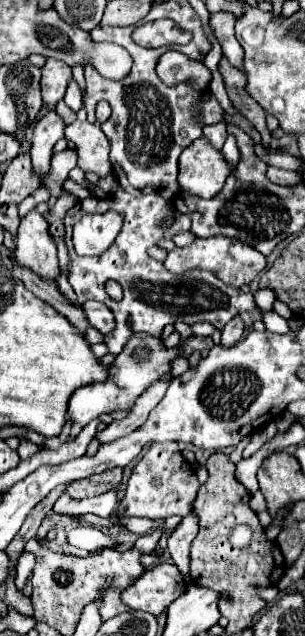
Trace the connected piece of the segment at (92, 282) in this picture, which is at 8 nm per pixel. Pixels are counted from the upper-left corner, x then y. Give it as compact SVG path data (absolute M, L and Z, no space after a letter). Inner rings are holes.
M118 190L116 198L110 198L110 208L124 214L124 226L116 238L116 242L102 252L100 256L88 256L80 258L72 248L72 226L84 216L84 210L102 210L106 204L96 202L96 198L88 198L86 202L78 202L68 214L66 214L66 246L70 250L70 262L68 262L68 282L74 288L78 298L98 300L104 302L116 316L116 328L112 334L106 336L106 344L112 354L120 354L126 342L132 338L132 334L150 334L160 338L162 328L166 324L174 322L210 322L214 328L222 330L224 324L240 314L240 312L252 312L258 310L252 294L244 294L240 290L228 290L224 282L220 282L212 272L208 270L192 270L184 274L172 274L164 268L162 262L156 262L148 256L148 248L156 244L156 240L164 236L174 236L178 232L184 232L190 228L190 218L186 214L180 214L174 210L172 202L160 198L160 196L140 196L132 198L128 192ZM166 218L174 218L170 228L164 228L162 222ZM108 280L116 280L124 296L120 302L112 300L104 286Z

